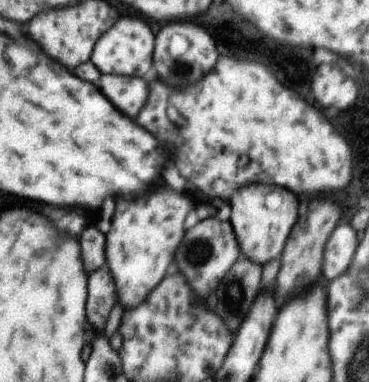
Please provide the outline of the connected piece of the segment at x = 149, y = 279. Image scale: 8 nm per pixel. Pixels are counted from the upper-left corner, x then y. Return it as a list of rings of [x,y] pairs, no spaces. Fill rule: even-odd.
[[[158,189],[136,199],[116,201],[116,211],[110,221],[112,225],[106,233],[104,255],[110,275],[114,279],[115,297],[118,297],[117,303],[120,303],[123,313],[126,309],[134,310],[141,305],[150,289],[154,289],[164,277],[164,269],[172,261],[174,249],[182,239],[182,221],[188,209],[190,201],[172,193],[170,189]]]

